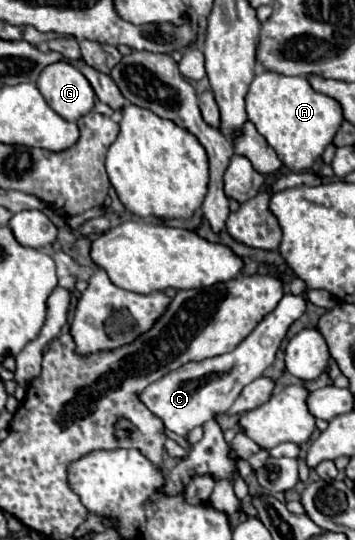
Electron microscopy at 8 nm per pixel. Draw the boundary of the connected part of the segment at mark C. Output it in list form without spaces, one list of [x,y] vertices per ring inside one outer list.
[[[285,293],[277,307],[263,317],[263,321],[229,353],[211,357],[197,363],[187,363],[171,373],[167,373],[163,379],[151,383],[139,397],[149,407],[151,413],[163,419],[165,429],[173,431],[177,435],[187,435],[193,427],[203,425],[207,419],[227,411],[241,389],[263,375],[263,371],[275,361],[275,353],[291,327],[293,321],[297,321],[305,313],[307,301],[303,295],[291,295]]]

